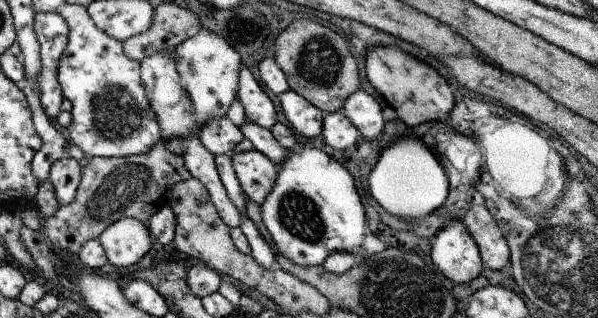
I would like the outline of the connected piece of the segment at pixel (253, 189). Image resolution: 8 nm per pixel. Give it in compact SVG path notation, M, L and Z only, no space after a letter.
M255 148L231 158L242 191L252 202L262 205L277 183L277 164Z

